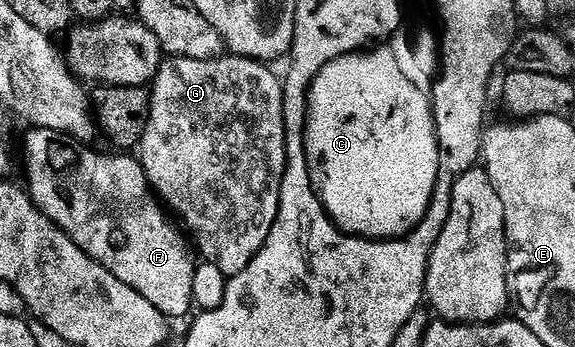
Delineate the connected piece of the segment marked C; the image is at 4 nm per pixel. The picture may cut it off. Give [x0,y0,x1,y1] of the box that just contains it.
[309,55,437,235]

